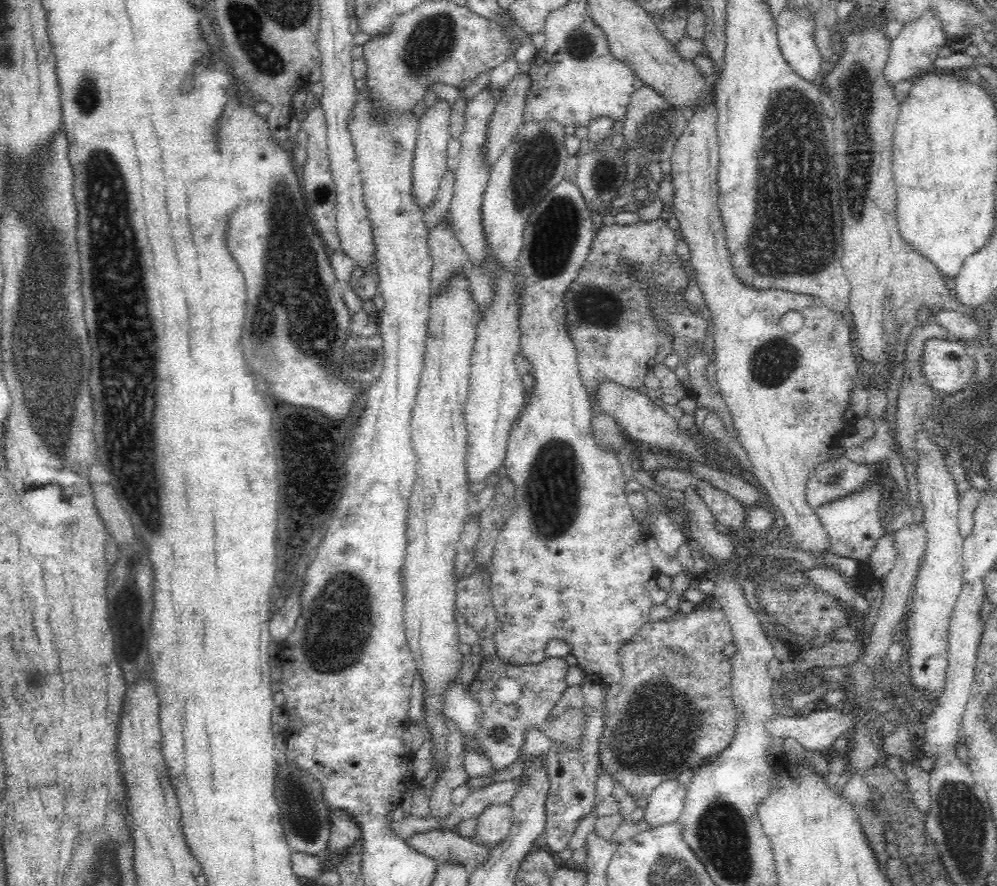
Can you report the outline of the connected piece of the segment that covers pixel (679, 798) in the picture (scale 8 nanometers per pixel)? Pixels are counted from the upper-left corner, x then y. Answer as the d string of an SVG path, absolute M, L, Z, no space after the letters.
M666 780L656 786L644 806L643 820L652 828L676 821L683 809L686 789L677 780Z

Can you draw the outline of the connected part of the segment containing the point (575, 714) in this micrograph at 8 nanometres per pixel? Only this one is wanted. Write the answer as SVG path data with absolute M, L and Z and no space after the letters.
M585 706L582 709L569 707L560 713L553 721L548 717L540 724L540 731L554 743L562 743L568 749L575 751L580 738L584 734L583 722L585 721Z

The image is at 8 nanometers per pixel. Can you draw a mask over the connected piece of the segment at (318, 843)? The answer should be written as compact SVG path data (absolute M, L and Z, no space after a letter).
M295 762L276 763L274 797L280 805L280 823L284 827L284 839L290 850L319 856L326 851L330 838L328 815L330 808L323 797L323 786L307 770L301 770Z

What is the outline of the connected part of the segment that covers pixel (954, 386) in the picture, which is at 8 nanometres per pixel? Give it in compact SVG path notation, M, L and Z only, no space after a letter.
M929 338L924 343L921 372L933 390L954 394L972 383L975 357L970 345L961 341Z

